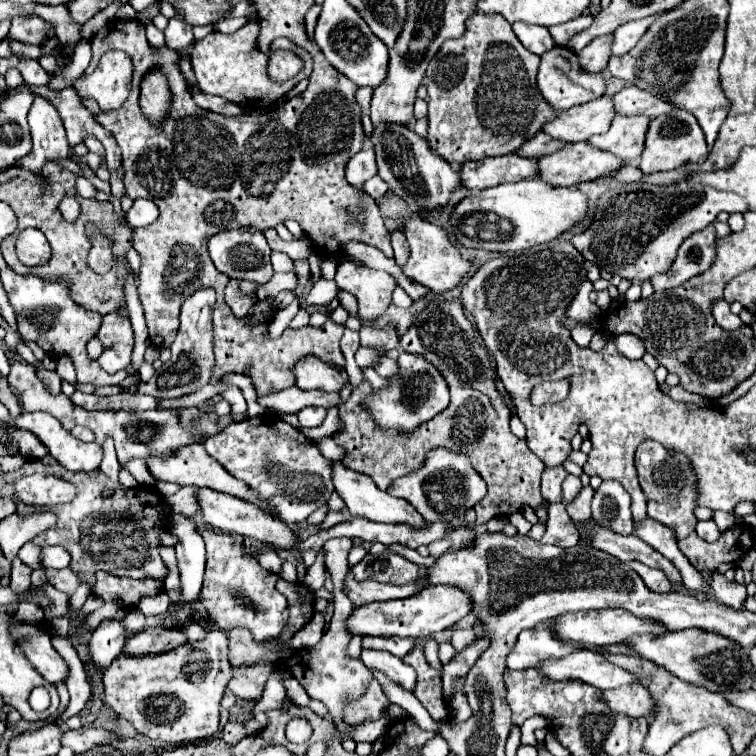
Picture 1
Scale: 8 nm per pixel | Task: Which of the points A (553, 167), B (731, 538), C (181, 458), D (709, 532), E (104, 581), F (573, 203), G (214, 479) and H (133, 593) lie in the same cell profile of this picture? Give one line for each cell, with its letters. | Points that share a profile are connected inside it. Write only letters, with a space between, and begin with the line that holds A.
A
B
C G
D
E H
F

